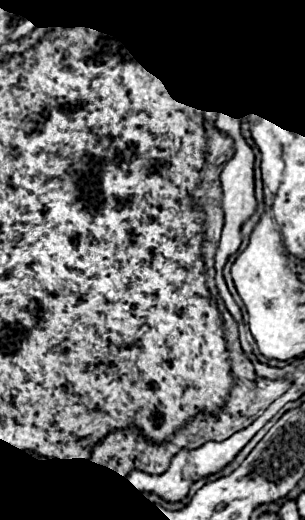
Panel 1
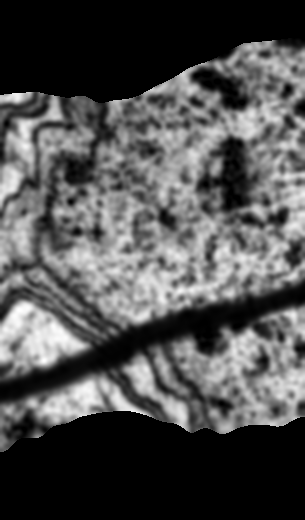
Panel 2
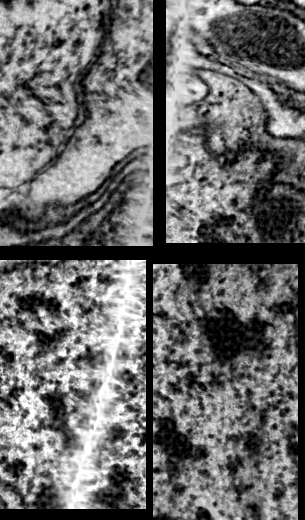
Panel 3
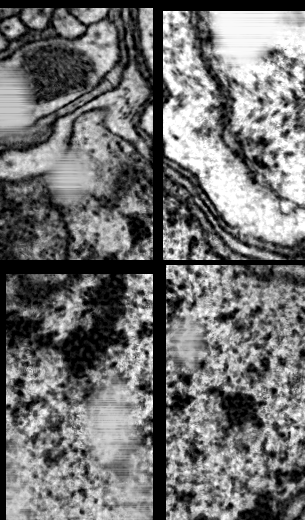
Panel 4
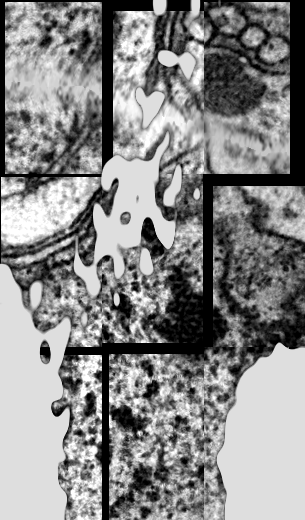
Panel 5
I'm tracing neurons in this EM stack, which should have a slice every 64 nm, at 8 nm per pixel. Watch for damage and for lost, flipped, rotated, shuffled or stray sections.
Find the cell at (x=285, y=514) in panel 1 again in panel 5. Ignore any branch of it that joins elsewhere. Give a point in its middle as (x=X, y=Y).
(x=252, y=38)

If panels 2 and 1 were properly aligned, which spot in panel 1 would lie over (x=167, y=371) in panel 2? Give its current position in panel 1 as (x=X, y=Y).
(x=211, y=158)

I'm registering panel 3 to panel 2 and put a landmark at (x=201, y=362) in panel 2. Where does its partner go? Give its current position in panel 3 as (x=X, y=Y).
(x=5, y=294)

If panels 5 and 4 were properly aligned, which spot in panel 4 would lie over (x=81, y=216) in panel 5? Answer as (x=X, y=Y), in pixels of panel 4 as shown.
(x=220, y=217)

